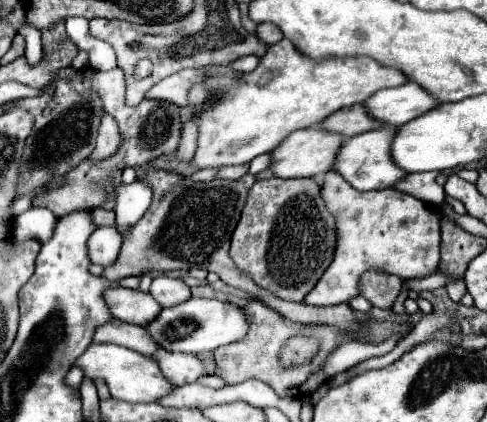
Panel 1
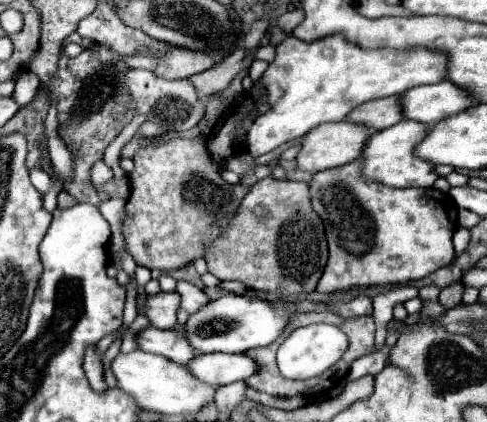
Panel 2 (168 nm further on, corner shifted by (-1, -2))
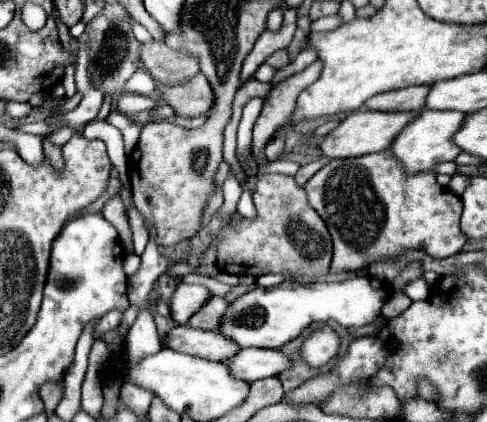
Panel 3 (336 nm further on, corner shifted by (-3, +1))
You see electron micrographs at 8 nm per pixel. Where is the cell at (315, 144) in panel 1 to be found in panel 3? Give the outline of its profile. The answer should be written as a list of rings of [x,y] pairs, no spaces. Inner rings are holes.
[[[357,110],[353,114],[349,114],[333,132],[327,134],[327,138],[321,144],[323,156],[327,158],[355,158],[355,156],[363,156],[363,154],[371,154],[371,152],[381,152],[385,148],[389,148],[389,144],[393,144],[393,136],[397,136],[397,132],[401,132],[401,128],[405,128],[405,124],[409,120],[413,120],[413,116],[417,116],[421,112],[371,112],[371,110]]]

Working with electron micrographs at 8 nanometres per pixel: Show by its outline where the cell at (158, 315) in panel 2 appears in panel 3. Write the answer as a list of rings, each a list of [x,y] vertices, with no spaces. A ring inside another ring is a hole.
[[[181,284],[171,298],[171,318],[177,324],[187,324],[189,316],[193,316],[209,296],[213,294],[201,284]]]

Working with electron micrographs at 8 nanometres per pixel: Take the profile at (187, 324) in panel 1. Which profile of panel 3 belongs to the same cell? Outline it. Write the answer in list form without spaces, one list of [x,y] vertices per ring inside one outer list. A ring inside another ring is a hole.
[[[351,276],[335,284],[311,282],[305,286],[295,284],[295,280],[287,280],[273,288],[251,290],[235,300],[227,310],[219,332],[235,340],[241,348],[281,348],[291,340],[299,338],[311,322],[325,324],[327,320],[335,320],[345,328],[371,324],[381,316],[381,306],[387,298],[387,286],[371,276]]]

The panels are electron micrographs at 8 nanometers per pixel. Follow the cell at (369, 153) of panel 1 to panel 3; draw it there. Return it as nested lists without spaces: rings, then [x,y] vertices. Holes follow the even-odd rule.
[[[423,110],[413,122],[409,122],[403,132],[393,140],[391,150],[395,158],[403,164],[407,174],[417,174],[425,170],[433,170],[441,162],[455,160],[461,154],[461,148],[453,144],[453,132],[463,124],[467,114],[461,112],[433,112],[433,110]]]

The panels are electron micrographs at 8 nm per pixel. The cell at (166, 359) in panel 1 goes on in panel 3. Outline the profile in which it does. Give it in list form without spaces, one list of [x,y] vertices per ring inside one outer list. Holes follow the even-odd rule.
[[[243,348],[237,356],[233,356],[227,366],[233,376],[245,382],[279,376],[289,368],[291,360],[281,350],[265,350],[265,348]]]

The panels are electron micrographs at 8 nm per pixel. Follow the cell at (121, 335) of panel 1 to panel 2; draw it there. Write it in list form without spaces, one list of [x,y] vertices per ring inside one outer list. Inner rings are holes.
[[[147,327],[135,335],[135,343],[137,343],[137,349],[141,351],[157,353],[175,363],[183,363],[183,365],[195,357],[193,347],[187,343],[185,335],[177,329],[161,331],[155,327]]]

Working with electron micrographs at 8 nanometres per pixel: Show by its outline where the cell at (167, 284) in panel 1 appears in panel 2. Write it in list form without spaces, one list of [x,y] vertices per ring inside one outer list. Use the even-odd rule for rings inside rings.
[[[177,281],[177,289],[175,291],[181,297],[179,311],[177,311],[179,323],[185,323],[193,311],[197,311],[199,307],[203,307],[209,301],[209,297],[189,281]]]

